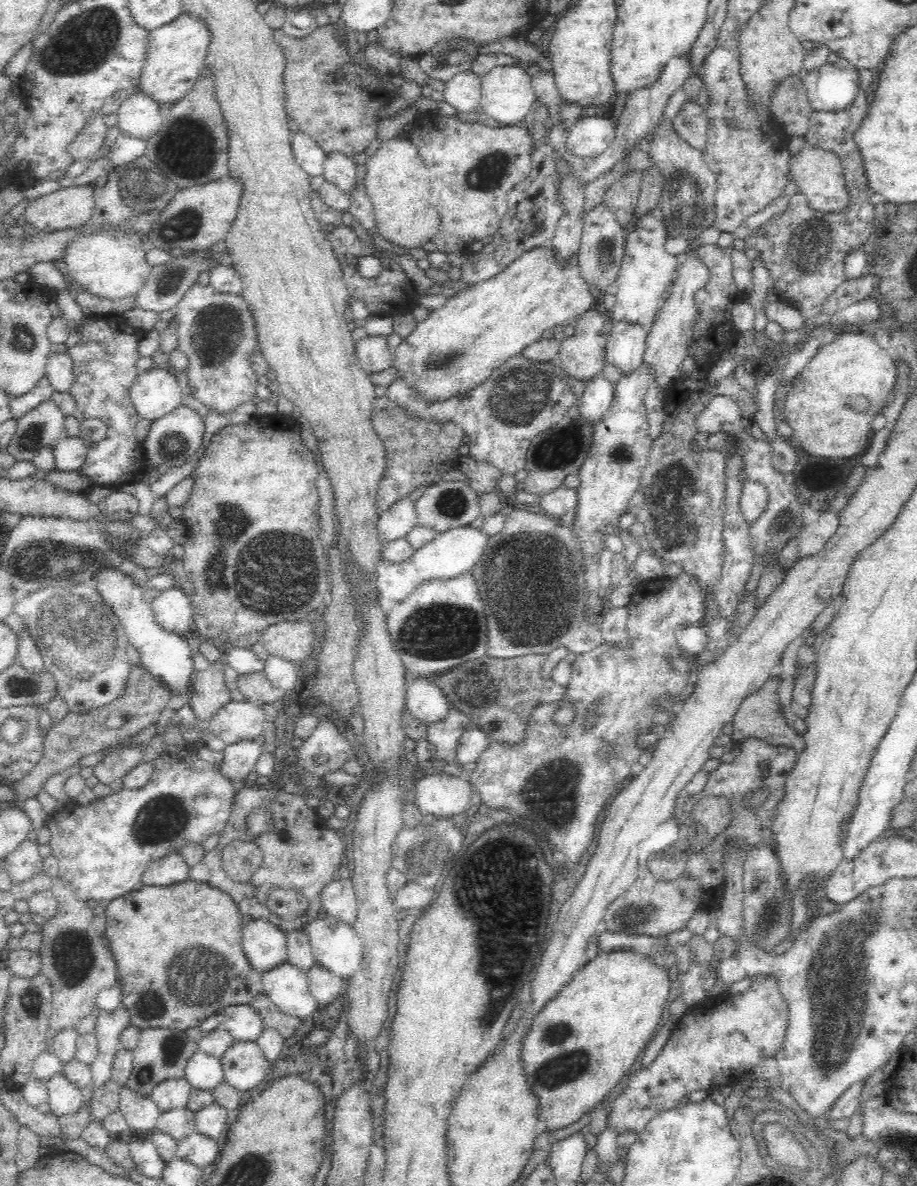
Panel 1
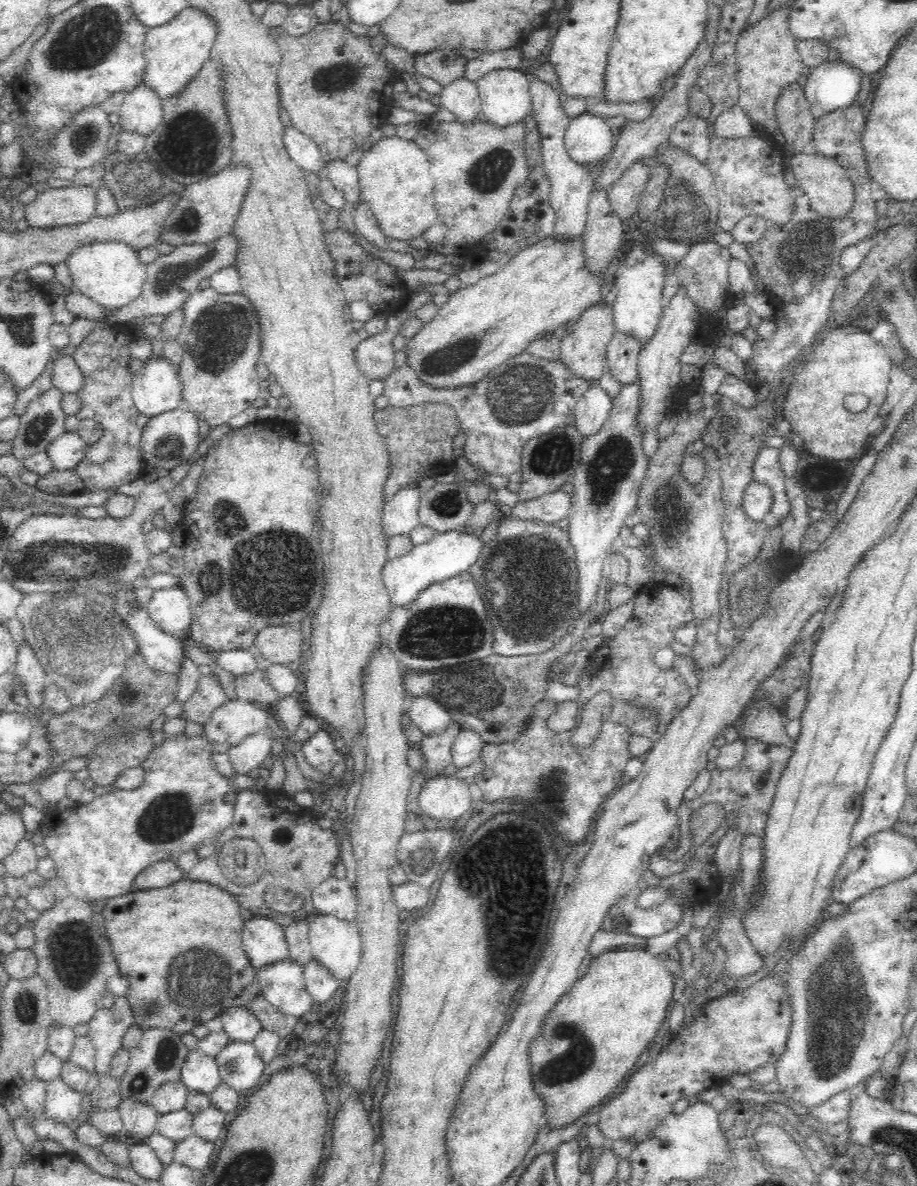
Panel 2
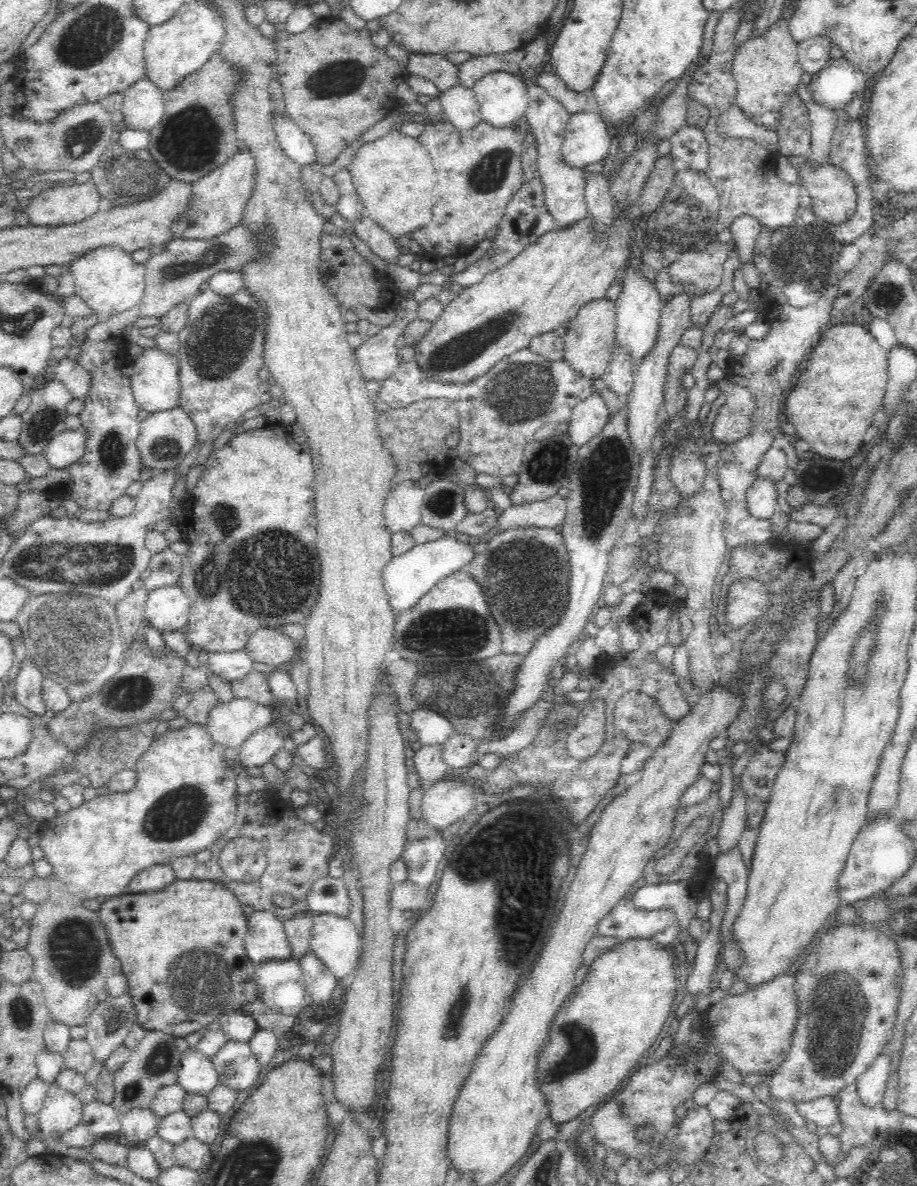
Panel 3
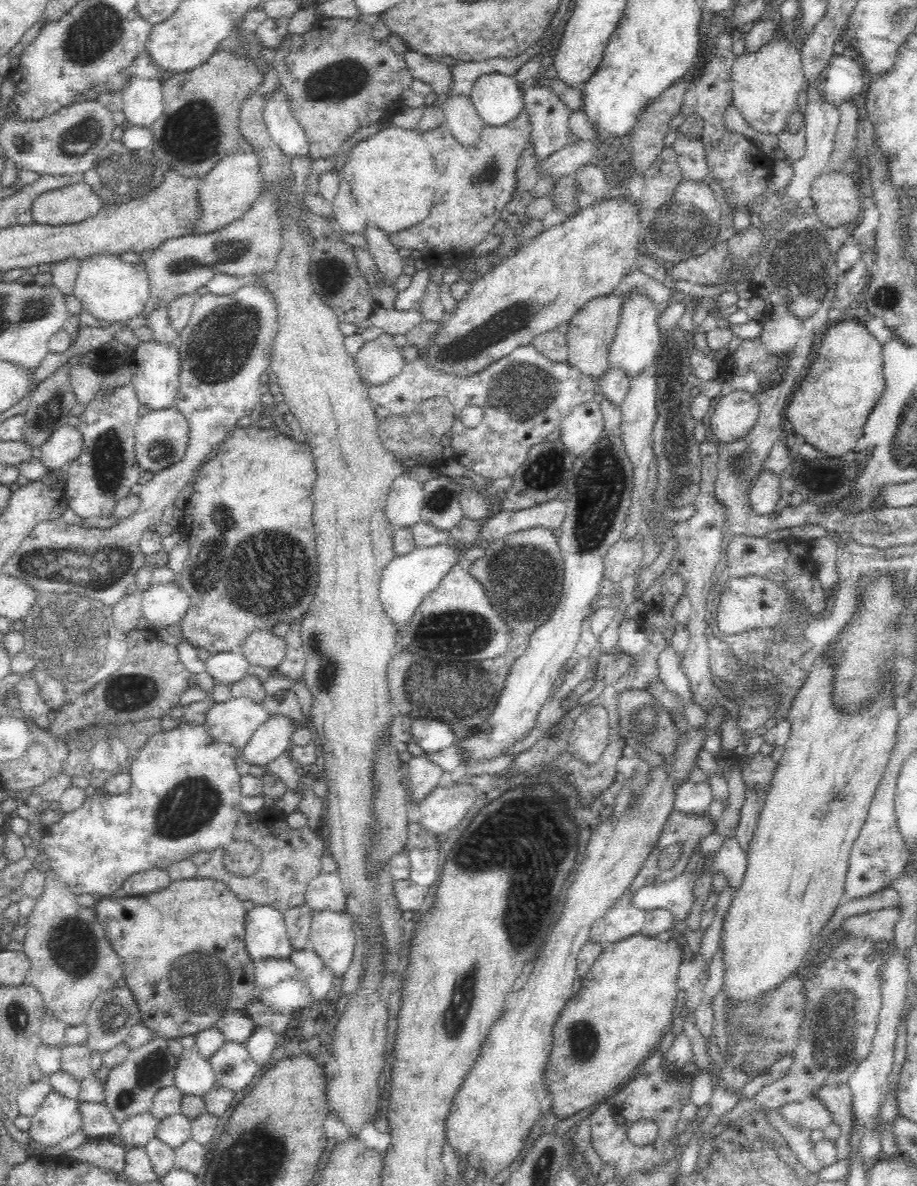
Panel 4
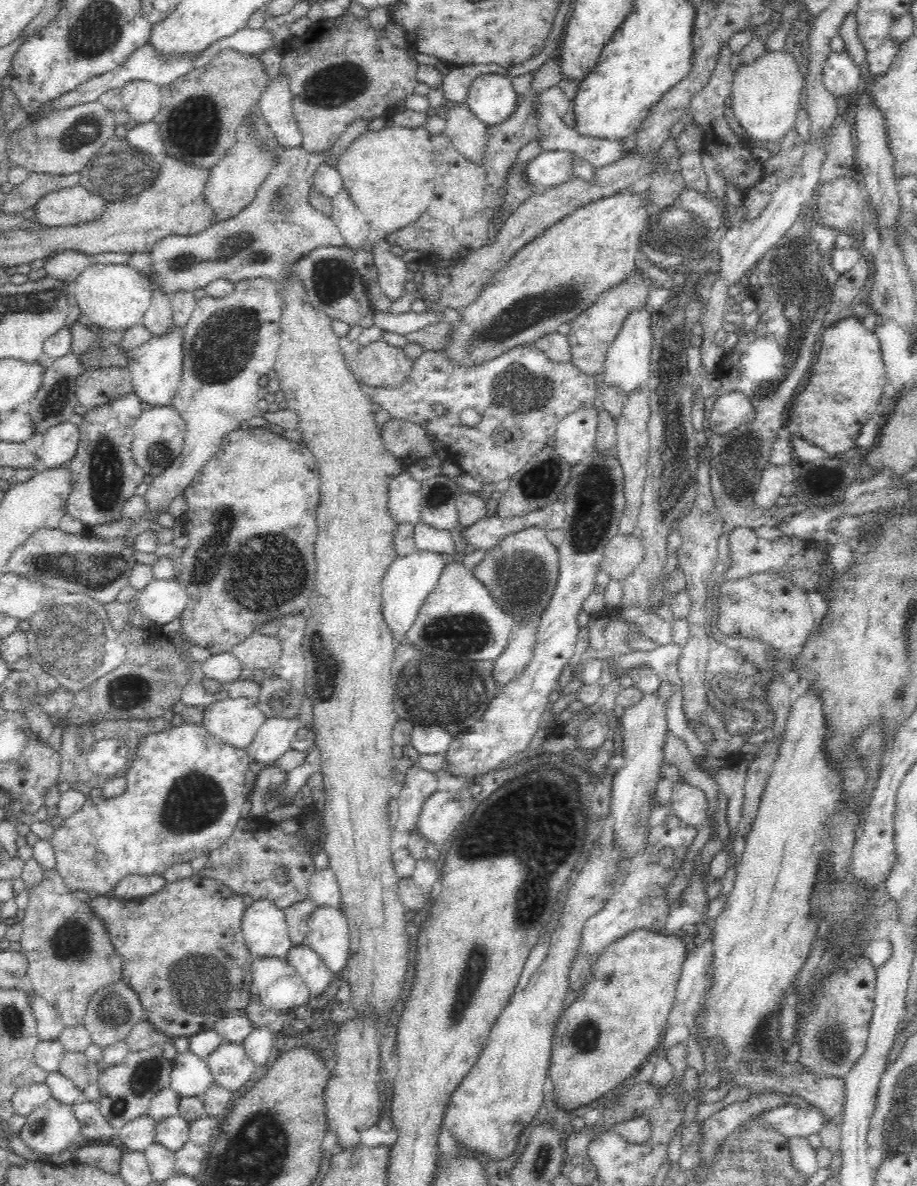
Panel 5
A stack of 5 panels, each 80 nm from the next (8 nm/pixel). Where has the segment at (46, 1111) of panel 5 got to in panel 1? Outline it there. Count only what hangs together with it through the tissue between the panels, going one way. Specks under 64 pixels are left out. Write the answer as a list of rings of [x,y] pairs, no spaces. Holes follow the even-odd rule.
[[[63,1071],[54,1073],[47,1081],[50,1110],[56,1116],[74,1114],[82,1104],[82,1090],[73,1084]]]

